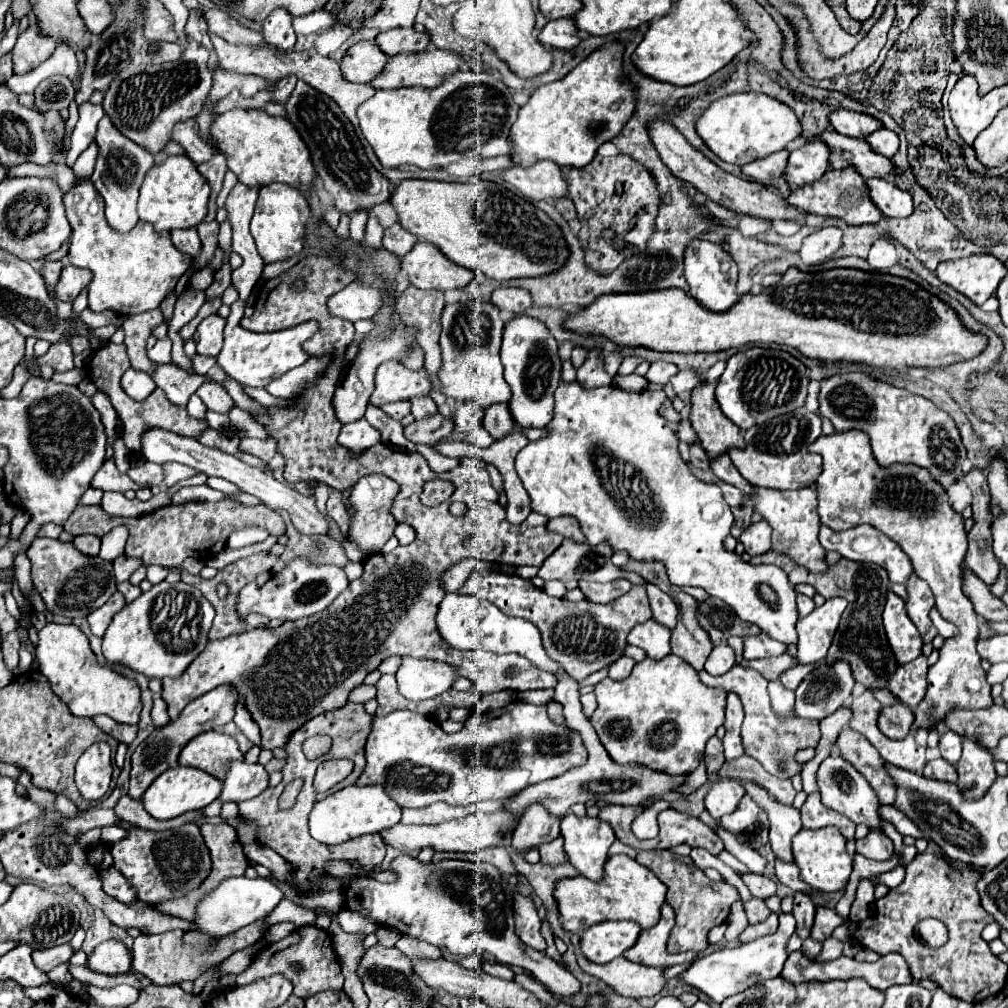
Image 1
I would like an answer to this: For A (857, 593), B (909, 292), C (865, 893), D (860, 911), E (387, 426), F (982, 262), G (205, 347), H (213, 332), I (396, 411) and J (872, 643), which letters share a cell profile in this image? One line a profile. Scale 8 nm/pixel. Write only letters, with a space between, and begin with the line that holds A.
A J
B
C D
E
F
G H
I

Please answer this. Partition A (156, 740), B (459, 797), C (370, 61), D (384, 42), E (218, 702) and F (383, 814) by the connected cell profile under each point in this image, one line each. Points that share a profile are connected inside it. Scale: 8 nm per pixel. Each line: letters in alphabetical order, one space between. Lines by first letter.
A E
B
C
D
F

